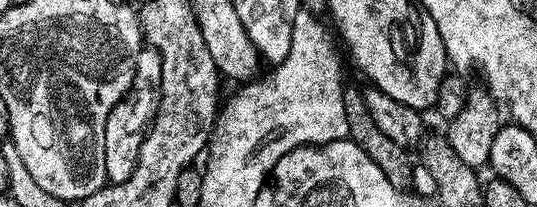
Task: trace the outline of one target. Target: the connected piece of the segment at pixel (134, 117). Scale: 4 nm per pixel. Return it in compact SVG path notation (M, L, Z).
M144 47L136 59L136 75L132 79L132 87L122 96L120 103L112 107L108 115L108 123L104 131L104 167L109 184L119 185L132 175L142 146L142 138L145 137L146 130L150 128L150 122L158 112L158 88L161 82L160 55L156 50Z

